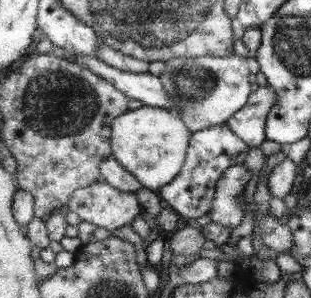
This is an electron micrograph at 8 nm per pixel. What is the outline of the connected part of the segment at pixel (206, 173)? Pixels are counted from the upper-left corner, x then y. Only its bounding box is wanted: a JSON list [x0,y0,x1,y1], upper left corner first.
[158,125,250,220]

